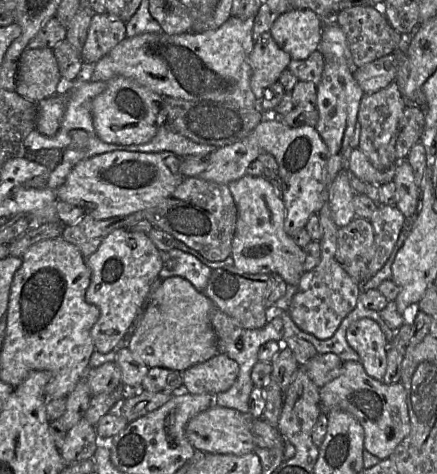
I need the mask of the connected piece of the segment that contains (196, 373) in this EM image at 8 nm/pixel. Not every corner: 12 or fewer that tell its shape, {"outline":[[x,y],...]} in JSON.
{"outline":[[224,353],[183,371],[183,389],[216,395],[232,387],[237,361]]}

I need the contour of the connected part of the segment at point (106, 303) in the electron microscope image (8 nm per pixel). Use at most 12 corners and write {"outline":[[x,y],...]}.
{"outline":[[111,232],[87,259],[91,329],[107,354],[126,335],[163,262],[143,232]]}

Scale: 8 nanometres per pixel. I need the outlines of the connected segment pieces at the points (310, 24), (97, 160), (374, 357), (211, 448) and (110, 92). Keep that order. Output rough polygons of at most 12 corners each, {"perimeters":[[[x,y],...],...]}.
{"perimeters":[[[288,10],[269,32],[292,60],[319,48],[324,20]],[[169,151],[79,162],[57,200],[97,220],[157,206],[185,177]],[[358,319],[346,339],[366,373],[383,381],[390,343],[379,324]],[[216,404],[185,434],[205,453],[244,455],[254,418]],[[122,76],[92,102],[97,136],[148,143],[162,96]]]}

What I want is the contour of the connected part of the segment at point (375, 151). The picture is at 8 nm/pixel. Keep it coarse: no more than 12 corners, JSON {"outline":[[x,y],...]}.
{"outline":[[395,81],[360,101],[359,149],[376,169],[395,165],[407,103]]}

